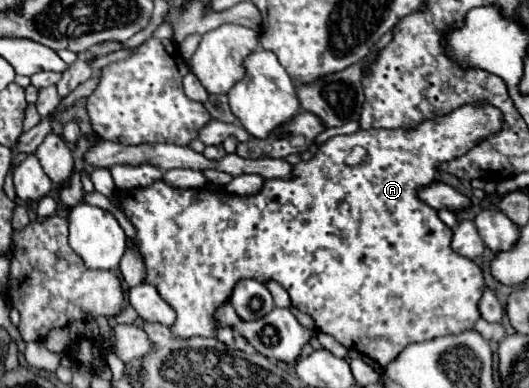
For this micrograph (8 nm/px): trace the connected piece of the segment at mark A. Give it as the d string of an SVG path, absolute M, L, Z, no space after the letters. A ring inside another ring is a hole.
M465 103L457 109L453 109L451 113L445 115L435 115L431 119L423 119L417 127L409 127L409 129L359 129L351 135L337 135L331 137L327 143L321 145L321 149L317 149L317 153L313 155L313 159L309 161L301 161L297 165L293 165L293 177L291 179L267 179L263 189L255 195L229 195L223 189L211 189L209 185L199 187L199 189L177 189L177 187L169 187L165 181L155 181L149 187L137 187L131 191L117 191L117 201L121 211L125 213L125 217L133 223L135 227L135 237L129 241L143 257L145 263L145 283L157 287L159 295L165 299L165 303L171 305L171 309L175 311L175 323L171 325L171 331L177 337L215 337L217 335L217 321L215 321L215 311L229 301L231 291L235 287L235 283L239 279L257 279L261 283L267 281L277 281L291 297L291 305L307 315L313 317L317 329L321 333L331 335L333 339L337 339L341 345L345 345L347 349L357 349L361 353L365 353L367 357L375 359L377 363L381 363L383 367L395 359L395 355L399 355L399 351L403 351L403 347L407 347L407 343L413 341L423 341L423 339L433 339L433 337L441 337L441 335L453 335L455 331L465 331L471 329L475 325L475 321L479 319L479 295L483 291L483 275L481 269L469 259L469 257L461 257L459 253L455 253L451 249L451 239L453 239L453 231L437 217L437 211L433 207L429 207L427 203L423 203L419 199L419 189L431 185L435 181L435 175L439 173L439 165L447 163L451 159L457 159L461 155L465 155L469 149L473 149L479 141L499 133L503 127L503 115L497 107L489 105L489 103L479 103L479 105L471 105ZM361 145L367 151L367 161L349 167L345 163L345 157L349 155L351 147Z

